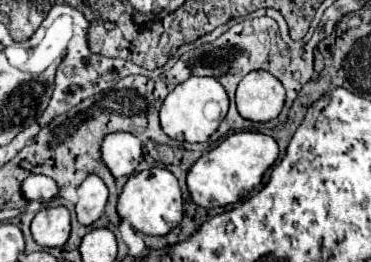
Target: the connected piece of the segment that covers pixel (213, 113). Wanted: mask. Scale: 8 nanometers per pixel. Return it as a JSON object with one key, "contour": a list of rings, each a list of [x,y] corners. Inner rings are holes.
{"contour":[[[189,77],[181,85],[177,85],[163,101],[159,111],[163,131],[177,141],[187,143],[203,143],[207,141],[225,119],[229,109],[229,97],[225,87],[213,77]]]}

